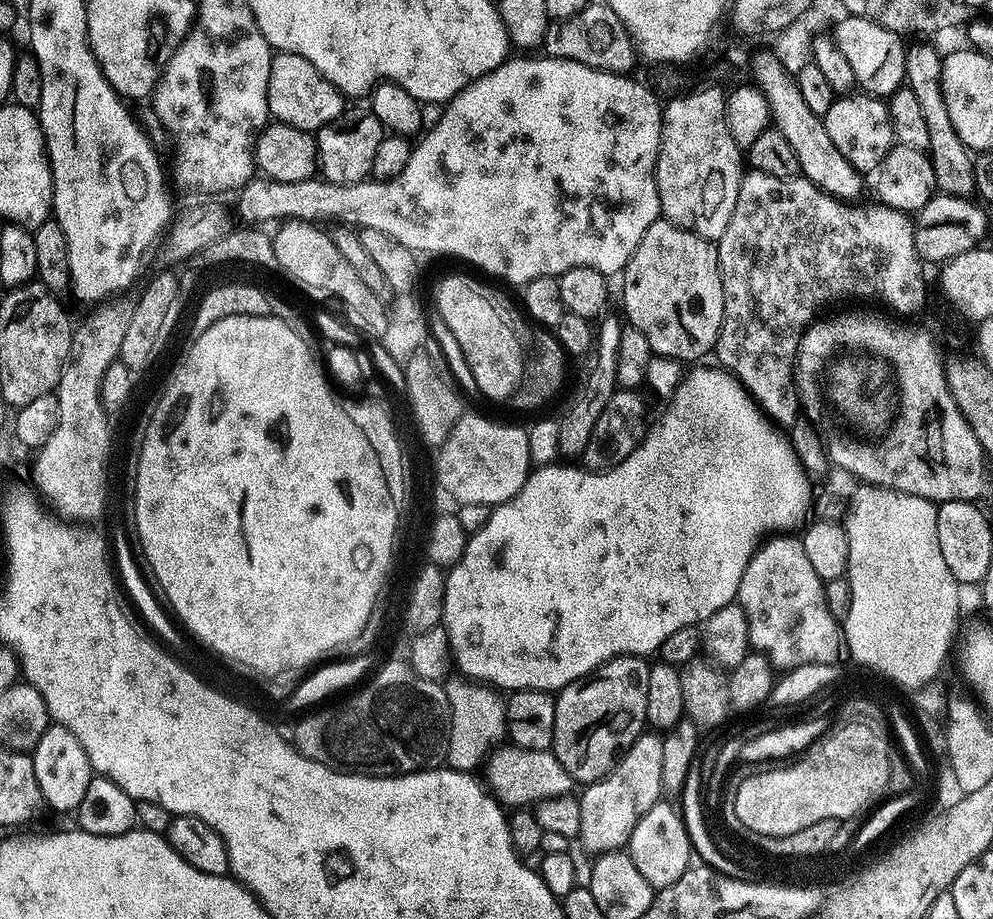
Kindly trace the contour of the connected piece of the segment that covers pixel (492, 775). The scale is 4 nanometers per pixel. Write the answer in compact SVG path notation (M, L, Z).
M511 742L497 745L485 759L485 785L495 797L497 803L506 808L522 808L551 796L563 796L571 793L574 781L568 771L558 762L551 749L546 751L526 750Z

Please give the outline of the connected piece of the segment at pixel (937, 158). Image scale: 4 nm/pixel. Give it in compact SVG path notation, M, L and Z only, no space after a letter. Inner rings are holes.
M928 47L920 48L907 53L905 81L914 95L920 102L922 116L928 129L929 146L927 151L931 158L931 165L934 166L934 176L937 191L943 195L958 198L968 198L975 193L976 183L974 182L975 164L973 155L969 149L964 147L961 139L958 138L954 126L951 125L950 116L947 113L945 100L942 98L941 78L944 61L939 53Z

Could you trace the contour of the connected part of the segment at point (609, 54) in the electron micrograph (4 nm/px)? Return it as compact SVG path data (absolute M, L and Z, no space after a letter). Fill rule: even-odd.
M589 2L583 10L574 14L574 18L549 23L542 48L547 55L559 60L582 62L603 72L628 74L638 61L636 45L626 26L622 26L622 18L618 18L603 2Z

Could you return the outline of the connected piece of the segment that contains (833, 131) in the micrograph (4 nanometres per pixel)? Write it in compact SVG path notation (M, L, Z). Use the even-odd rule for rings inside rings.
M867 94L856 95L837 98L822 119L826 134L830 136L842 157L846 158L846 162L861 174L871 174L892 149L894 137L891 118L888 117L888 105L883 99Z

